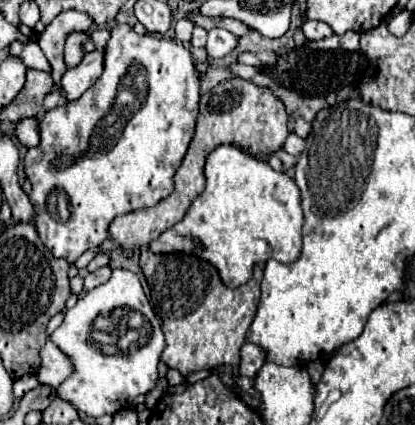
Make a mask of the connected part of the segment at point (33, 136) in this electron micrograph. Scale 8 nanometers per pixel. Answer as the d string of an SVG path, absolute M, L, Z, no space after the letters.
M25 118L17 124L17 138L23 146L33 148L39 144L39 130L37 130L37 120L35 118Z

